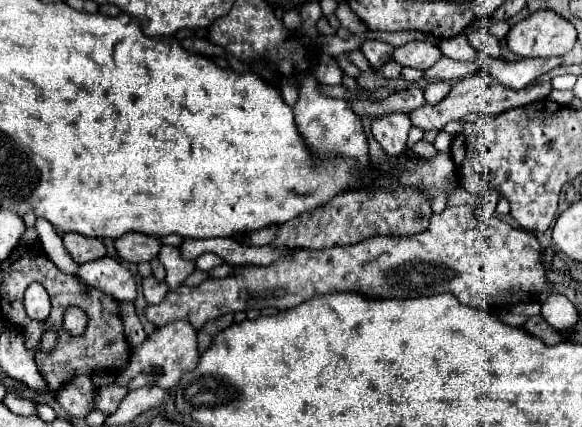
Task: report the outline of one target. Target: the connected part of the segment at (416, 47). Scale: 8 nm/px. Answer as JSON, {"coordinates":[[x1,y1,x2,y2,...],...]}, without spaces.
{"coordinates":[[410,41,402,47,394,49,394,61,402,67,414,67,414,69,430,69,436,65,442,57,442,51,438,45,426,43,426,41]]}

